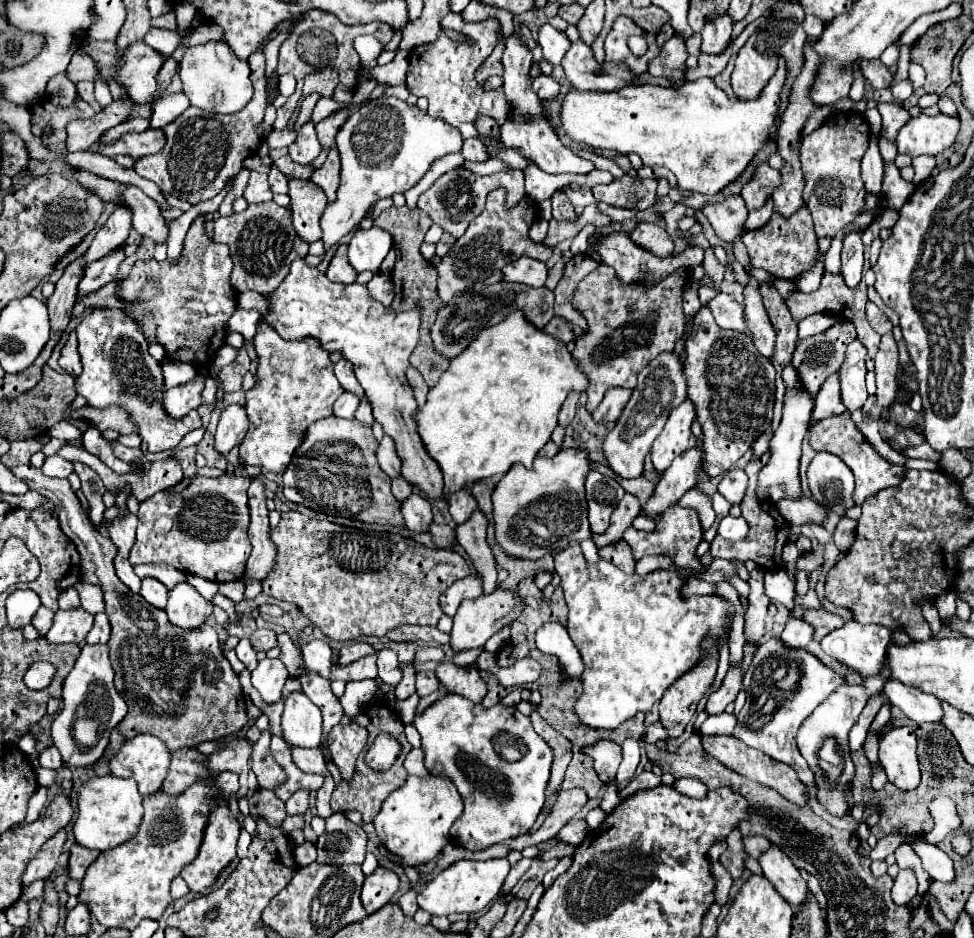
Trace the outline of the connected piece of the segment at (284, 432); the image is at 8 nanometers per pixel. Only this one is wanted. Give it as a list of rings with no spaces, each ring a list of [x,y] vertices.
[[[261,320],[251,342],[259,356],[259,384],[247,392],[245,406],[251,424],[245,440],[239,444],[239,464],[283,474],[301,446],[307,428],[321,418],[333,416],[333,404],[345,390],[335,378],[331,352],[323,350],[319,340],[283,340],[273,326]]]

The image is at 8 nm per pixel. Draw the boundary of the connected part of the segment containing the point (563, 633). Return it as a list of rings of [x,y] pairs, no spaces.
[[[543,624],[537,632],[537,648],[545,654],[555,654],[569,678],[581,678],[583,674],[583,660],[579,650],[575,648],[569,632],[561,624]]]

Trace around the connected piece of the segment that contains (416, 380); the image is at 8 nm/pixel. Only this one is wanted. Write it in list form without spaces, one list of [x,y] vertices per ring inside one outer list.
[[[409,368],[409,370],[407,370],[407,380],[409,380],[409,384],[411,384],[413,392],[415,392],[415,400],[417,400],[417,404],[423,406],[423,404],[427,402],[427,392],[429,392],[429,386],[425,384],[423,376],[421,376],[415,368]]]

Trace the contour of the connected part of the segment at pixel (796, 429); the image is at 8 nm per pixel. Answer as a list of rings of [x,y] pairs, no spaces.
[[[791,365],[783,370],[783,380],[785,380],[785,402],[783,402],[783,420],[779,428],[775,430],[769,446],[771,446],[771,460],[767,466],[759,472],[759,496],[765,500],[777,502],[781,498],[795,498],[801,494],[801,484],[799,484],[799,458],[801,458],[801,442],[807,434],[809,422],[811,422],[811,412],[813,412],[813,396],[807,392],[807,388],[799,382],[799,374]]]

